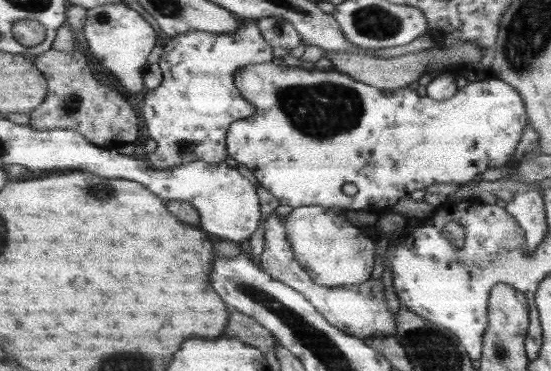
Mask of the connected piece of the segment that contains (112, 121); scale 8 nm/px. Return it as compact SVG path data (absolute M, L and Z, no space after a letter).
M79 46L71 52L55 48L34 58L36 65L49 79L50 94L45 104L32 113L30 125L36 130L78 130L98 146L115 146L135 143L141 137L141 119L133 104L123 92L101 84L101 80L91 70L87 51Z

